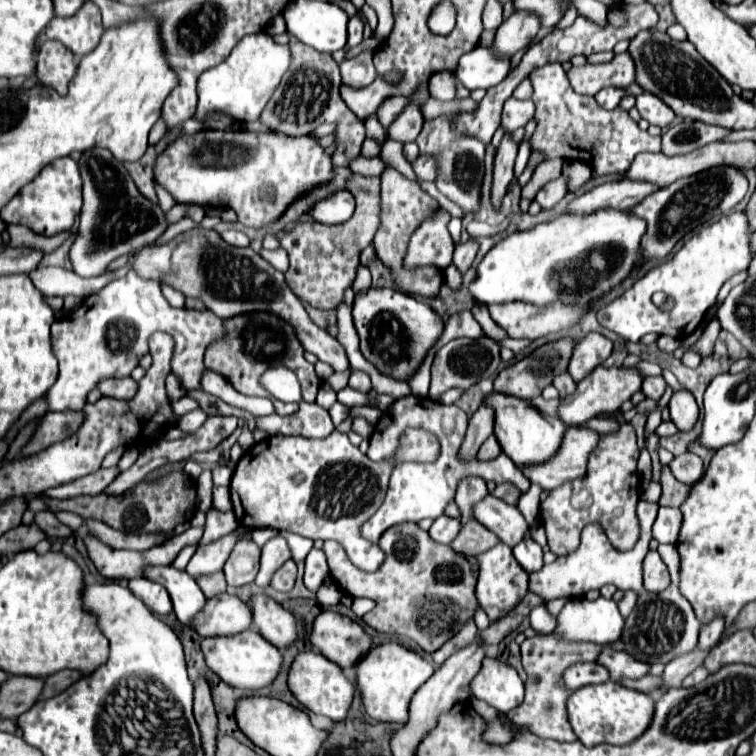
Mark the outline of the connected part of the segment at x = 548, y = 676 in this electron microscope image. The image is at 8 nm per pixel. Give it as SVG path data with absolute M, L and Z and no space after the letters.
M558 634L534 636L522 642L522 666L528 672L526 680L526 698L520 706L506 714L514 724L530 726L530 730L540 738L552 738L558 742L574 742L576 734L566 716L566 700L570 690L566 690L562 682L562 672L574 662L594 662L600 654L600 646L592 642L562 642Z

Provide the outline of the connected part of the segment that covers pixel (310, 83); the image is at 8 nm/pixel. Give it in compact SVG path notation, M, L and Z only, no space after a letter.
M290 40L290 50L292 50L292 66L286 72L286 76L282 78L282 84L278 86L278 90L274 92L274 96L270 98L270 102L266 104L260 122L274 132L282 132L286 136L304 136L308 132L312 132L314 128L318 128L320 124L334 124L334 144L336 150L332 152L332 162L338 166L346 166L352 158L356 158L360 154L360 146L364 142L364 124L358 116L354 116L348 106L344 104L344 100L340 98L340 70L336 60L330 54L322 54L298 40Z

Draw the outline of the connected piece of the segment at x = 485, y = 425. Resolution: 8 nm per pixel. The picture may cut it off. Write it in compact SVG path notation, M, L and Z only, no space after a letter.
M482 404L470 418L466 440L462 444L462 456L472 458L482 446L482 442L492 434L492 430L494 430L494 408Z

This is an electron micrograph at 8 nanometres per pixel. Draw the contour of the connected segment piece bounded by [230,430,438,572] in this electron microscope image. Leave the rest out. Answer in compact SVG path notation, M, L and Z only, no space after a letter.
M334 430L328 438L322 440L308 440L302 436L270 436L262 442L256 442L250 450L244 452L232 476L230 484L232 498L237 497L237 520L240 526L246 528L274 528L274 530L288 530L300 534L310 540L336 540L340 542L348 558L362 570L376 570L384 554L376 544L366 542L358 528L382 506L386 496L386 486L390 472L396 463L424 460L434 460L438 456L438 442L432 434L424 430L405 430L400 440L400 448L396 456L376 464L368 456L364 456L356 446L350 444L348 434Z

